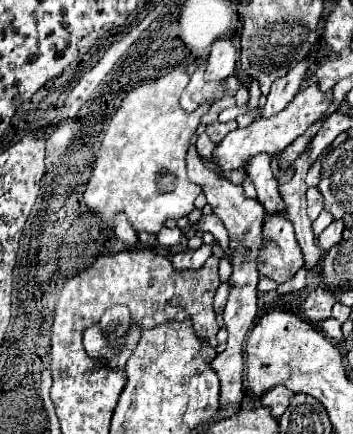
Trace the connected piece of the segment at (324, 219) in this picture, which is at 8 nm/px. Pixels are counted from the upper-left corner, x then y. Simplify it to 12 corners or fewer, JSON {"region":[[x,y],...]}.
{"region":[[326,210],[312,222],[312,230],[318,236],[330,222],[332,214]]}

